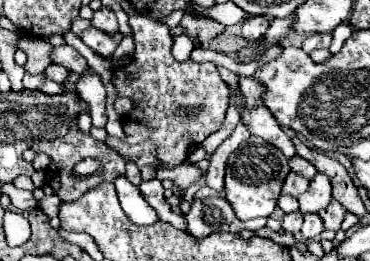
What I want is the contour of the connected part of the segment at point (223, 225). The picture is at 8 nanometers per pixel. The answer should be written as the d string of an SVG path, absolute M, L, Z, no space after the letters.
M210 196L204 200L194 200L190 212L186 216L188 232L202 240L214 232L242 232L242 230L258 230L266 226L266 218L255 218L247 222L238 220L224 198Z

